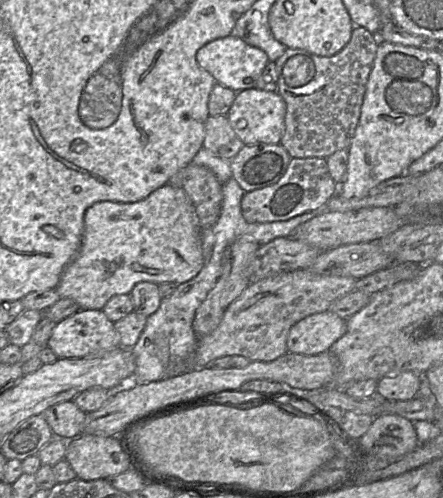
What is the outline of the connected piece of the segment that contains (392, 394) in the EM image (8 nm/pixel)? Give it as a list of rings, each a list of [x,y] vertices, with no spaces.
[[[404,371],[396,375],[387,375],[377,381],[376,394],[389,401],[407,401],[417,396],[421,385],[421,375]]]

